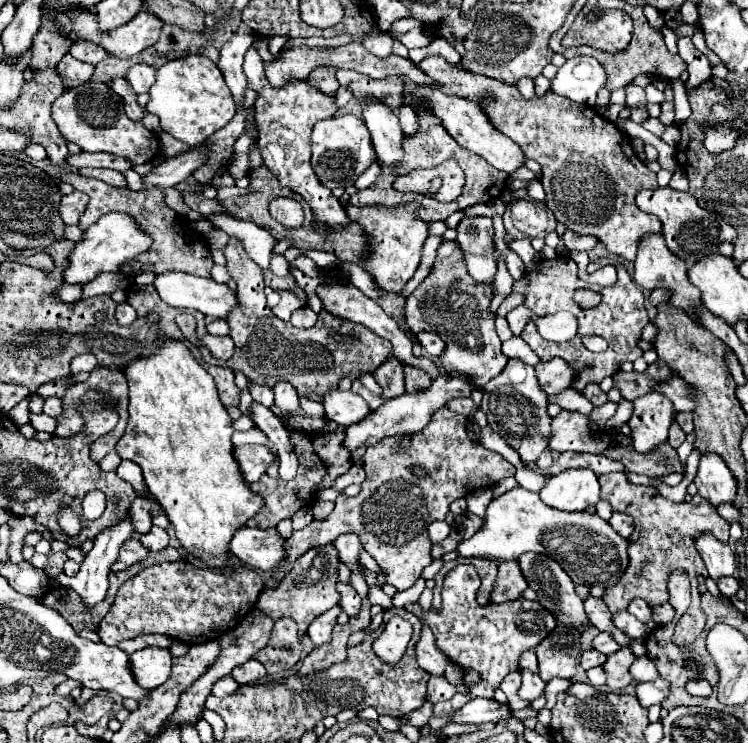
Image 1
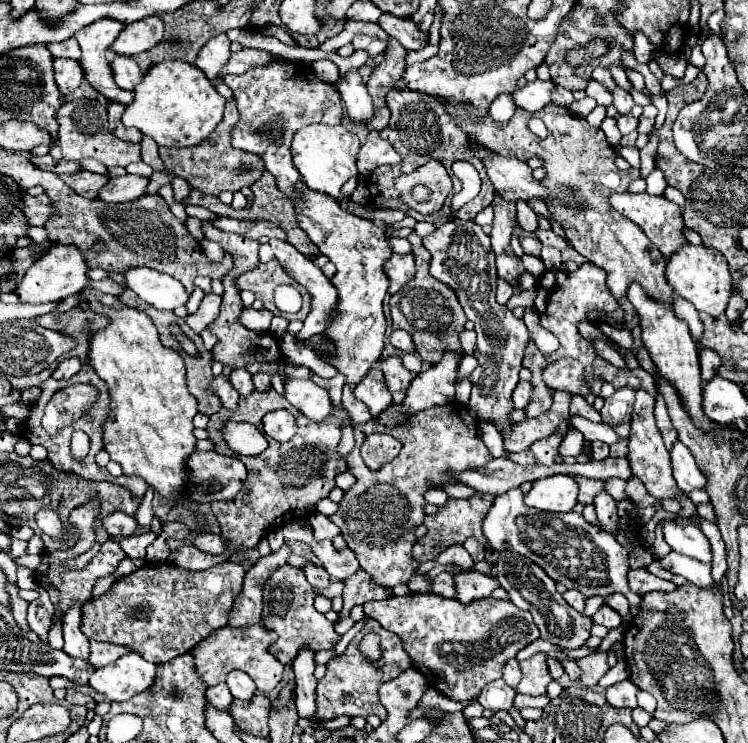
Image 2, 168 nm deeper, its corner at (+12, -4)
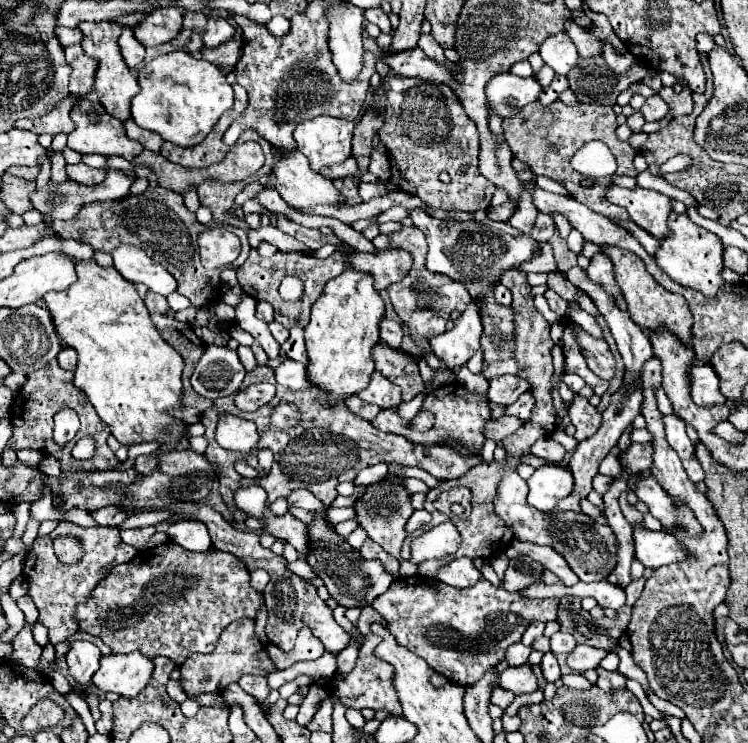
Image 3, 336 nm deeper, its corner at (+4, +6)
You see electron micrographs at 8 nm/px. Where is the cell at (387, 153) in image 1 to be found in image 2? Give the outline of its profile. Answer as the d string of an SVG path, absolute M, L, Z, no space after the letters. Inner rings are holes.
M348 72L346 80L338 88L342 102L346 104L348 118L358 126L368 126L374 118L374 104L372 98L360 78L358 72Z

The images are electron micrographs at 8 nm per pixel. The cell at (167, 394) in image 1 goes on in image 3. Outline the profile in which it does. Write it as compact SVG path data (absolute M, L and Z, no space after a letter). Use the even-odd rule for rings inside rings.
M94 258L90 260L74 260L78 280L64 292L48 292L44 302L50 312L52 324L62 338L62 342L76 350L78 368L74 374L74 386L82 390L88 402L96 408L100 420L110 428L110 432L126 446L142 444L158 440L162 446L180 440L186 424L178 418L166 414L166 408L180 406L182 396L182 356L162 340L158 330L154 328L148 308L138 296L134 284L128 284L112 266L104 268Z

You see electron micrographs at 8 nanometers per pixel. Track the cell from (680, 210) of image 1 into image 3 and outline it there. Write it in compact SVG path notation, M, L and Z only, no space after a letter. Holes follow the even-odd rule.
M608 186L606 200L626 208L630 220L648 234L656 238L664 238L668 234L668 212L672 210L668 196L644 188L628 190L620 186Z

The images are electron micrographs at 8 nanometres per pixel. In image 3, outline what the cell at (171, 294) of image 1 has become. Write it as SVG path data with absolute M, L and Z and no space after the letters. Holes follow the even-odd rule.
M120 244L118 248L112 250L112 258L114 268L134 284L142 282L148 290L165 297L177 290L178 284L166 272L166 268L152 262L152 258L146 256L146 252L138 246Z

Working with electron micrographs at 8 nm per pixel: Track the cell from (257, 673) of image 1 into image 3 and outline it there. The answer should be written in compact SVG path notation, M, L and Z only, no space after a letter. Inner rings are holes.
M242 676L242 678L238 680L238 686L240 686L246 694L258 698L260 702L264 702L266 696L270 694L270 688L268 688L264 676Z

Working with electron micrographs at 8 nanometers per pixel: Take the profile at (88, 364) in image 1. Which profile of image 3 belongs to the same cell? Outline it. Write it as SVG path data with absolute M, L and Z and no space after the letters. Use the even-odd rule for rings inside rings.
M70 348L60 350L60 354L58 354L58 364L60 364L60 368L74 372L74 370L76 370L76 352L72 352Z

